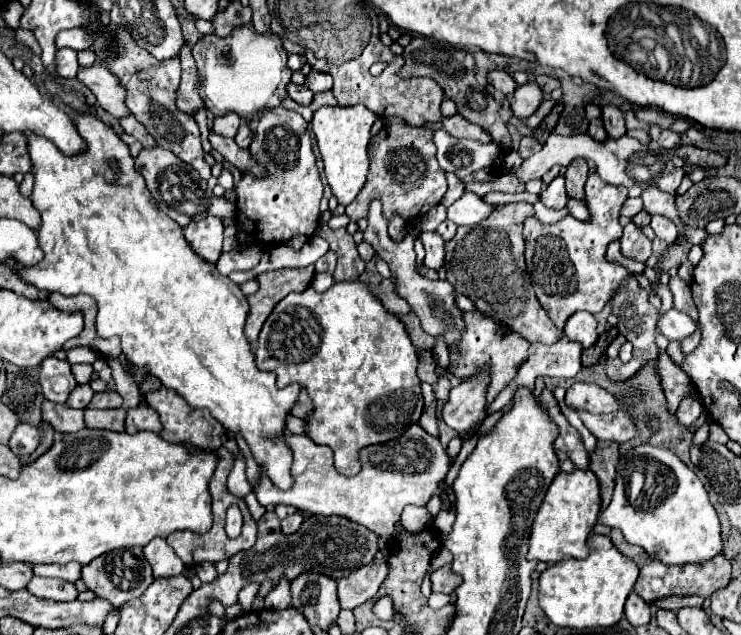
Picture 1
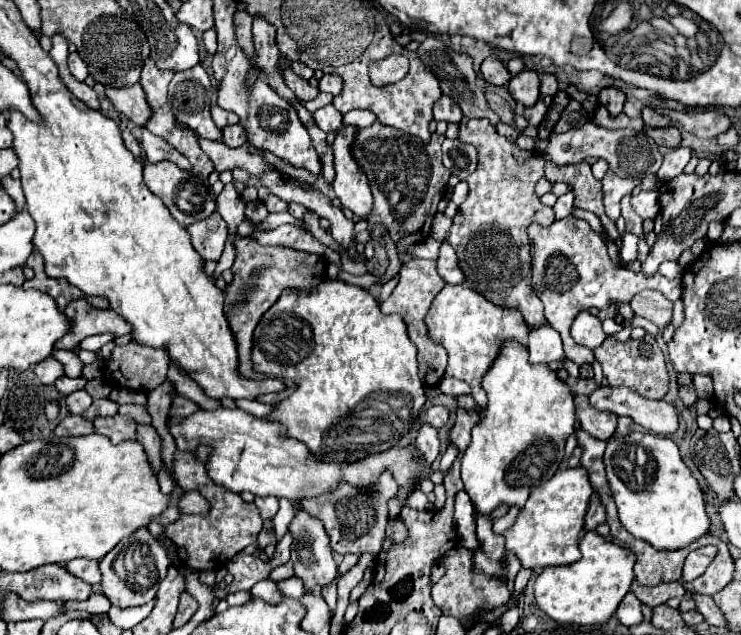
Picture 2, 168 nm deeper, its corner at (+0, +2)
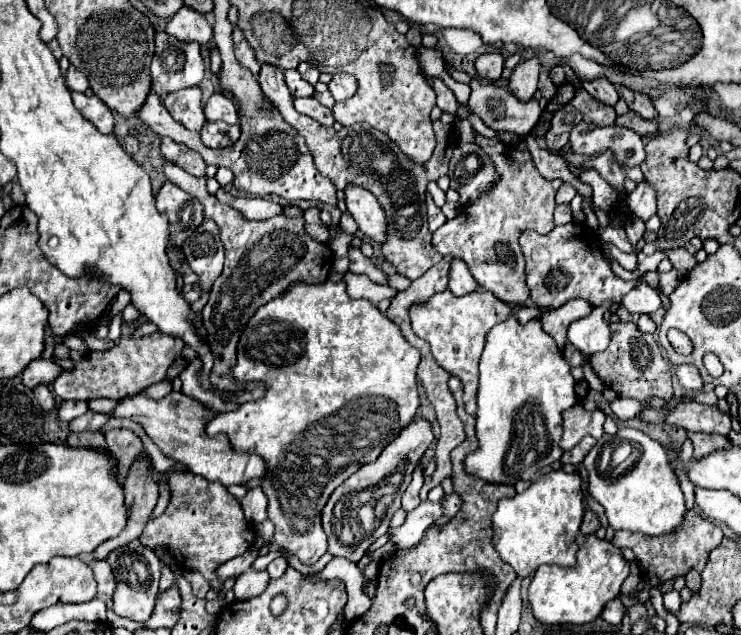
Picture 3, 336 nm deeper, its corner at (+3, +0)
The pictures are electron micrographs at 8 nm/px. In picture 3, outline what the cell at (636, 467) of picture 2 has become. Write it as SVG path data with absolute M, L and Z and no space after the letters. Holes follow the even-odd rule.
M622 428L614 436L604 434L598 444L588 452L582 464L588 470L590 494L604 506L608 522L614 530L662 536L672 534L682 526L688 508L684 504L678 476L670 466L666 448L644 432ZM618 450L634 452L624 462L620 462L620 456L616 456Z

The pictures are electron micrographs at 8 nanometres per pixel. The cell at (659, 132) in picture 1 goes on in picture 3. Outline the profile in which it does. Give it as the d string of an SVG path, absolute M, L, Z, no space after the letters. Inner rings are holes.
M620 88L620 90L622 90L620 92L622 98L626 100L626 104L628 104L628 108L632 112L636 112L638 116L642 116L644 120L654 120L658 116L656 108L652 106L652 100L646 94L638 94L638 92L632 92L628 88Z

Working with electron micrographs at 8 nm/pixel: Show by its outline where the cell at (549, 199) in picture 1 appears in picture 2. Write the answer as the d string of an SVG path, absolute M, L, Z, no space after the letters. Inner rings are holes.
M569 192L569 194L565 194L565 196L559 196L557 204L553 206L553 208L555 208L555 218L557 218L557 220L567 218L567 216L571 216L571 214L573 214L573 208L575 208L573 200L575 200L575 196L573 196L571 192Z

